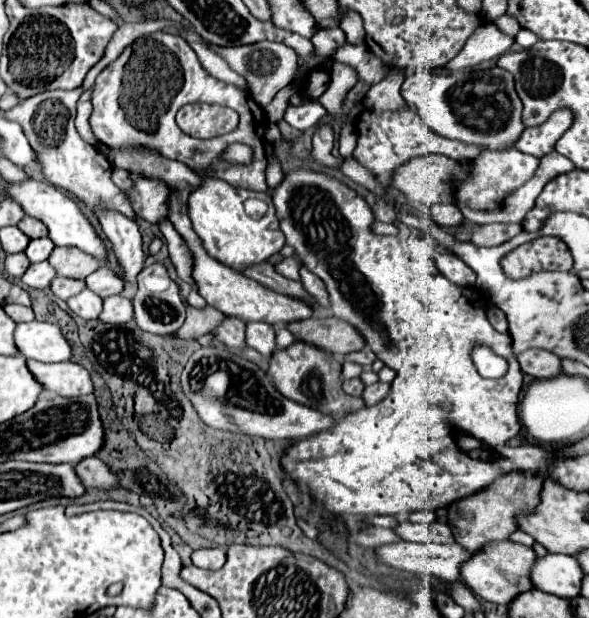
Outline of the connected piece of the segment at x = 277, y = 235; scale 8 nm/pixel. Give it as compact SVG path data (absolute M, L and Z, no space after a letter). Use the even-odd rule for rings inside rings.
M202 175L202 177L204 177L204 185L198 187L196 191L192 191L188 197L188 215L192 219L194 231L198 233L198 237L204 243L204 249L214 259L218 259L220 263L224 263L236 271L244 271L248 267L268 261L268 257L282 251L286 239L278 227L278 217L276 217L276 209L274 209L270 193L238 189L238 187L228 185L226 181L206 177L206 175ZM248 197L256 197L256 199L262 199L268 203L268 211L264 217L252 219L244 213L244 201Z

